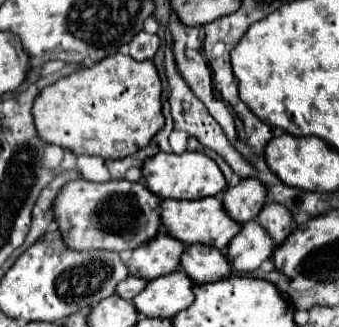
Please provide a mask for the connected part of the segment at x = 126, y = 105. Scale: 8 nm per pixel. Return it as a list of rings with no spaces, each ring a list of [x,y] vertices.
[[[115,53],[97,61],[93,67],[81,67],[71,75],[45,87],[33,103],[37,135],[45,143],[69,149],[75,155],[97,155],[101,159],[123,159],[149,145],[151,137],[165,125],[161,115],[161,81],[153,61],[135,61],[129,55]]]

